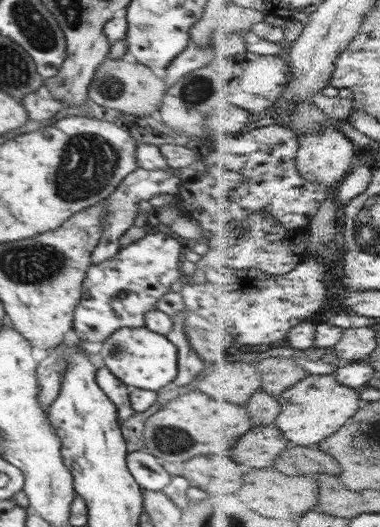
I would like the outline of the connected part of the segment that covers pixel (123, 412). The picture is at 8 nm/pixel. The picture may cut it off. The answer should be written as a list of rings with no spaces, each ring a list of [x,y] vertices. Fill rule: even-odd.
[[[107,366],[97,370],[95,381],[97,381],[97,385],[105,392],[105,395],[115,404],[118,411],[118,421],[123,422],[123,420],[135,414],[128,397],[130,386],[115,377]]]

